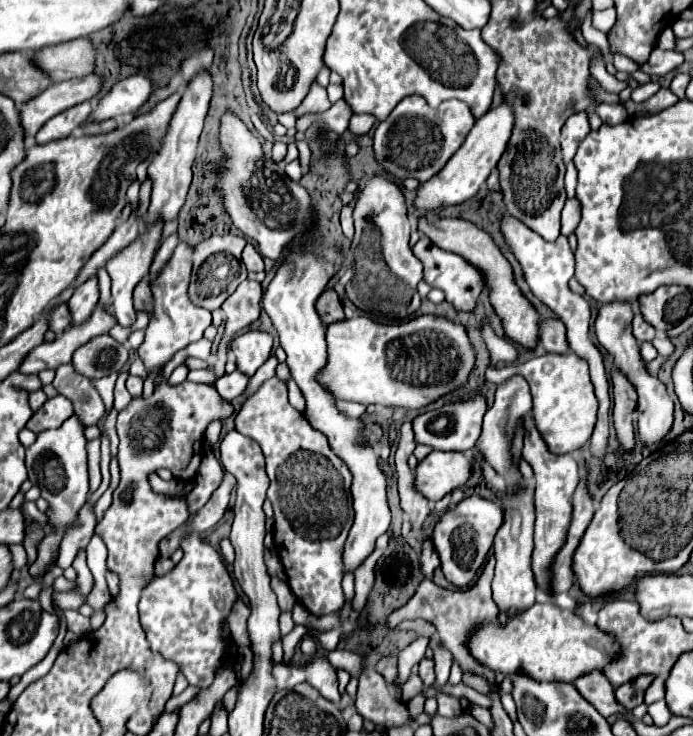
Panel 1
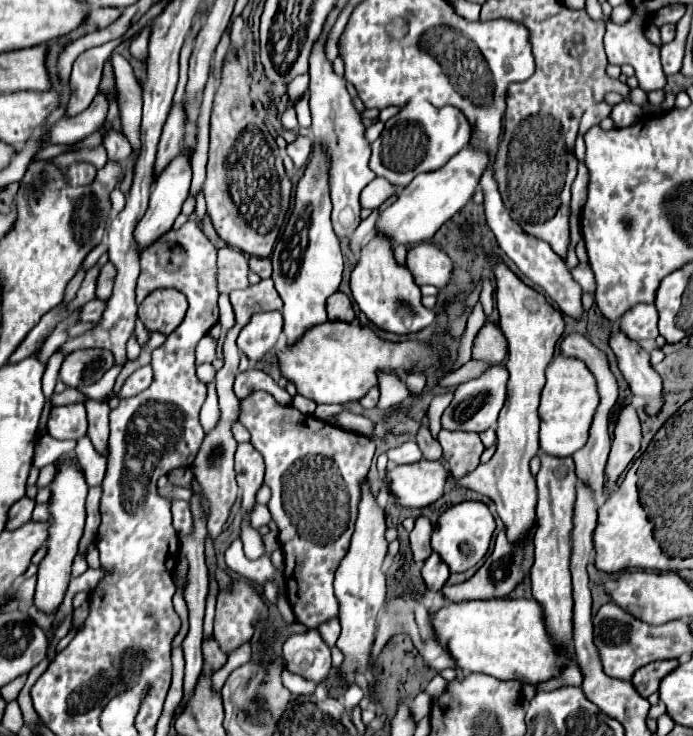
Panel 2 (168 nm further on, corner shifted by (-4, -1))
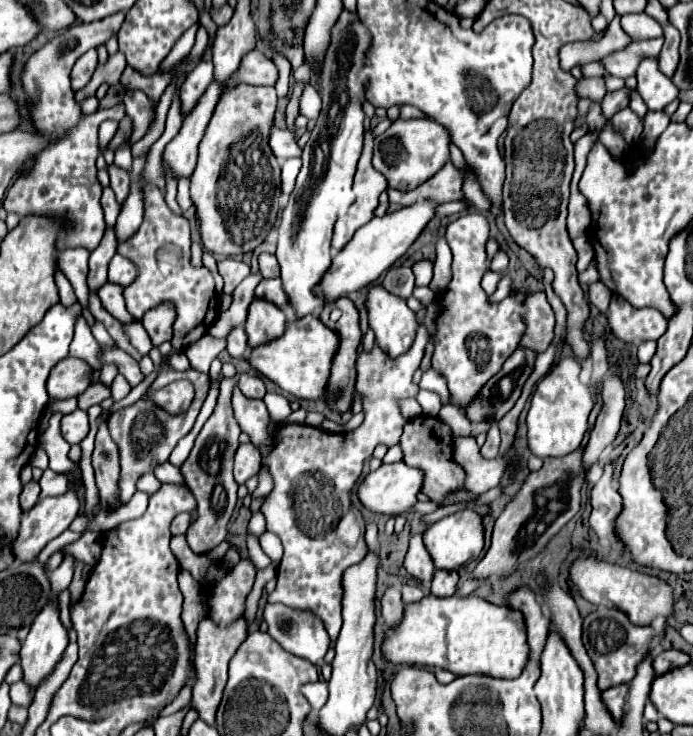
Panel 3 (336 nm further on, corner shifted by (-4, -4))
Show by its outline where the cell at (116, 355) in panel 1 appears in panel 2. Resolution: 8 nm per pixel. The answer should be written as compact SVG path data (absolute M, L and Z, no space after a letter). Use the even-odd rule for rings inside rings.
M73 350L65 356L61 370L59 370L59 380L69 386L69 388L79 388L79 386L89 386L113 366L111 354L103 350Z

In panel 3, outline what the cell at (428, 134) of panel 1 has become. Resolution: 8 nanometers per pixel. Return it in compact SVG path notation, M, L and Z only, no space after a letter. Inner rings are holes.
M397 119L385 133L375 137L373 167L385 175L389 187L409 191L429 181L449 161L449 145L451 133L447 133L435 119Z

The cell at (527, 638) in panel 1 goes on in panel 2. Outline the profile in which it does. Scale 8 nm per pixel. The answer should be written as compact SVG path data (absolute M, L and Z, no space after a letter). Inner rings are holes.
M491 598L491 600L467 600L467 602L447 602L441 610L437 610L431 616L431 626L433 626L433 638L435 642L453 656L453 660L457 662L457 666L461 666L465 672L481 672L481 674L489 674L497 680L521 680L527 684L539 684L545 682L553 676L555 666L559 666L559 654L555 654L555 646L551 646L551 642L547 642L547 632L543 630L543 610L539 610L539 604L535 600L511 600L511 598Z

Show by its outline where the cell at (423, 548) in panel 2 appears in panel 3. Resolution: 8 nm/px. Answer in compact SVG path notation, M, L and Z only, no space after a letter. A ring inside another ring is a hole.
M417 533L417 535L411 535L411 545L409 545L409 551L407 551L407 557L405 557L405 569L411 577L427 583L431 581L433 573L435 573L435 567L433 567L433 561L431 561L431 555L427 553L427 547L423 543L423 535Z

